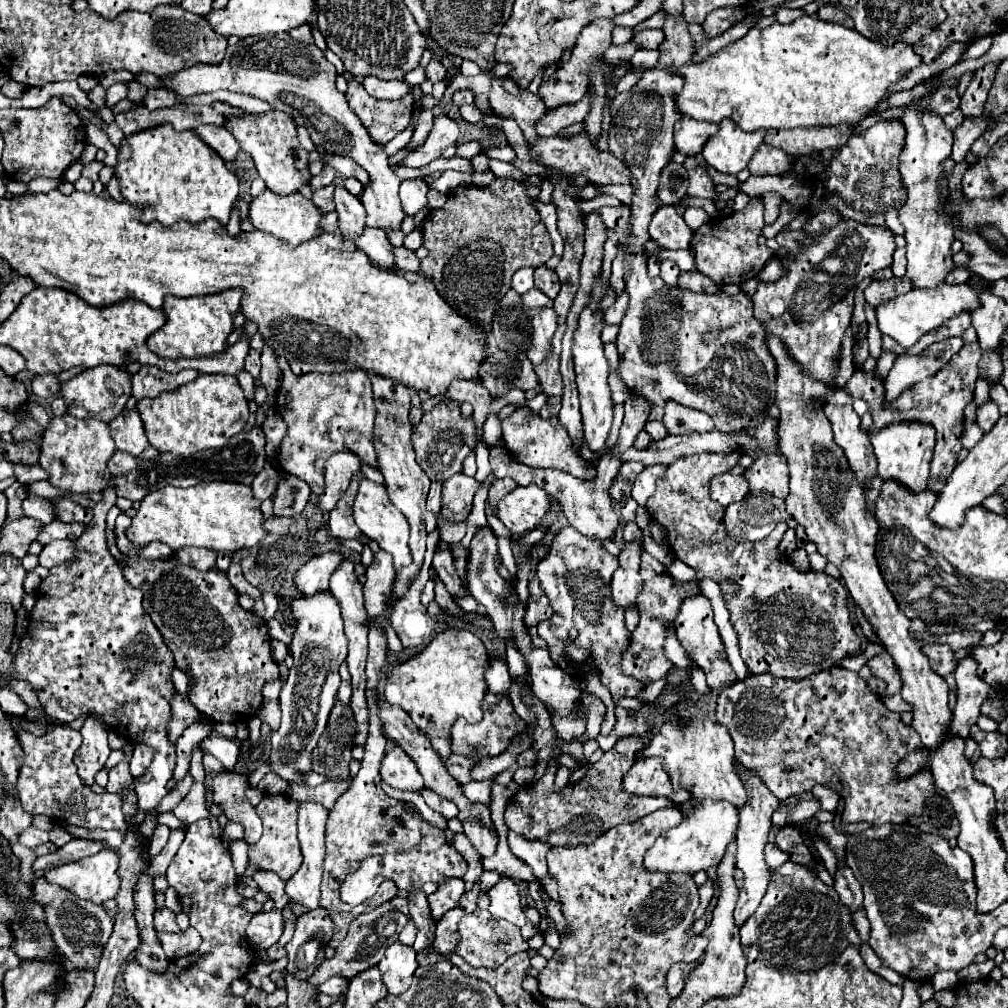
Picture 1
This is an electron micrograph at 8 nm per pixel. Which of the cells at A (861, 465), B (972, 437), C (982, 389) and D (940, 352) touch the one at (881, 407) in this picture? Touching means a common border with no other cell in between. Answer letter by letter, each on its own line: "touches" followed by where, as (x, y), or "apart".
A: touches (848, 393)
B: touches (960, 435)
C: touches (974, 389)
D: touches (917, 382)

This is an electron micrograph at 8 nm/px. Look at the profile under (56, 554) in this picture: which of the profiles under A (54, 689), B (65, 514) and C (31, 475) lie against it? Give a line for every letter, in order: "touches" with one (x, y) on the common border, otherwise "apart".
A: touches (68, 559)
B: apart
C: apart

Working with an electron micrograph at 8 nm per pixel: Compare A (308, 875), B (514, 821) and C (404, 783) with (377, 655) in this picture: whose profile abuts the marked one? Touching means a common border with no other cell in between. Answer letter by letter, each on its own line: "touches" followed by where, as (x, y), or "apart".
A: touches (324, 858)
B: apart
C: touches (380, 765)

